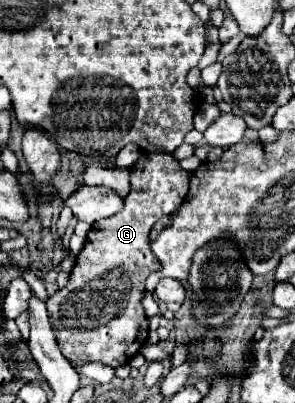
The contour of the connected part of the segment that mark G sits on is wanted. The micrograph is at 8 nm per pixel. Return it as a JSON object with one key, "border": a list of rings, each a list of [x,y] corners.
{"border":[[[144,153],[134,163],[134,171],[130,175],[130,193],[124,197],[124,207],[116,215],[100,219],[100,223],[90,229],[86,245],[76,259],[76,267],[70,275],[68,285],[56,291],[56,295],[50,297],[46,303],[50,319],[54,321],[56,341],[60,343],[60,351],[66,359],[76,363],[98,361],[116,369],[128,363],[146,343],[148,317],[142,309],[142,297],[146,293],[144,283],[150,273],[162,269],[160,261],[150,249],[150,231],[156,221],[160,221],[164,215],[172,215],[184,203],[184,197],[188,193],[188,179],[190,173],[180,169],[178,161],[170,153]]]}

